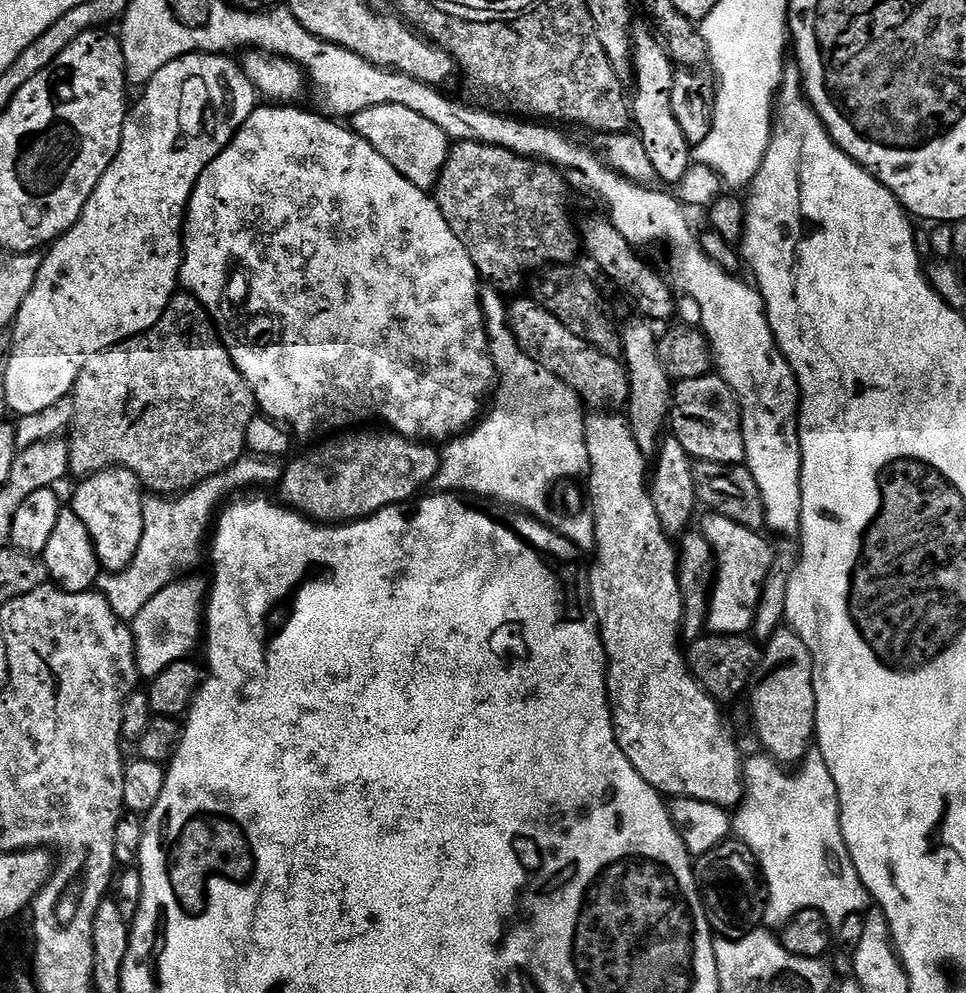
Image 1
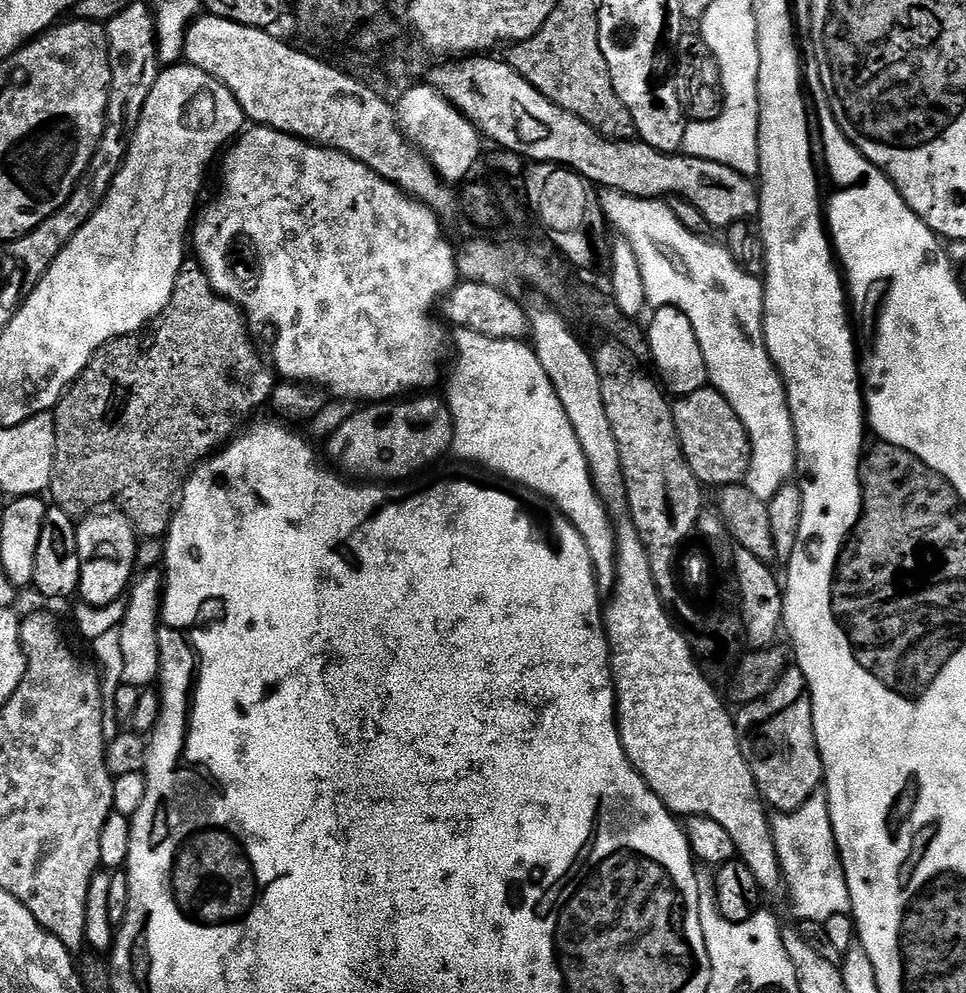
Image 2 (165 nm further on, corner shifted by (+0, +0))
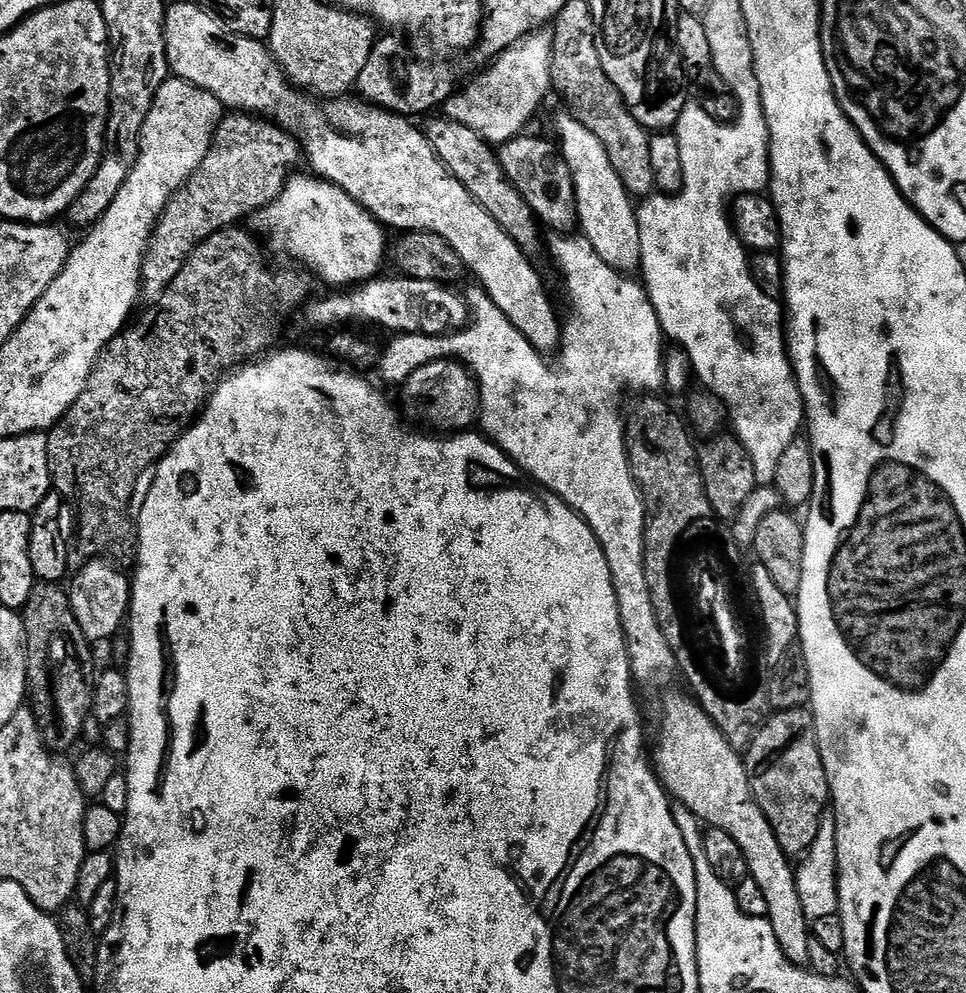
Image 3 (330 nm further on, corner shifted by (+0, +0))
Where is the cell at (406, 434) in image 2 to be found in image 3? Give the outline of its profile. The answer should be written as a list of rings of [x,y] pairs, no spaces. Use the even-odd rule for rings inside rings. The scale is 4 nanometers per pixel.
[[[431,360],[426,366],[408,373],[408,379],[402,384],[403,388],[403,415],[409,421],[417,420],[418,423],[425,424],[428,427],[425,429],[455,434],[469,429],[480,419],[480,384],[459,360]]]

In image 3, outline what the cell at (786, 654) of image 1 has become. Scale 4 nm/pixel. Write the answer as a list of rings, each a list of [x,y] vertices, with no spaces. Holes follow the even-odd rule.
[[[815,729],[804,730],[802,738],[798,742],[780,744],[780,748],[772,748],[764,760],[744,760],[746,770],[760,770],[764,776],[760,780],[748,780],[751,786],[752,796],[758,802],[759,808],[766,814],[771,828],[775,831],[779,845],[790,858],[801,857],[807,852],[809,846],[817,837],[820,829],[820,819],[827,809],[830,793],[828,791],[828,777],[822,766],[821,752],[818,750]]]

